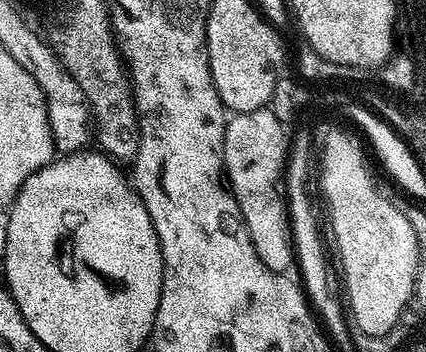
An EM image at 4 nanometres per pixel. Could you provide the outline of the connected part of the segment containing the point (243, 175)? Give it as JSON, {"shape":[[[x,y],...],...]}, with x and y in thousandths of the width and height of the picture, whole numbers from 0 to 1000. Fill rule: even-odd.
{"shape":[[[631,307],[601,310],[577,321],[545,324],[528,349],[528,500],[533,523],[556,568],[561,599],[580,634],[580,656],[589,668],[589,690],[599,690],[599,713],[627,761],[648,776],[676,778],[678,761],[692,753],[692,688],[688,645],[678,614],[671,551],[664,545],[664,494],[674,480],[674,438],[683,412],[674,398],[671,358]]]}

